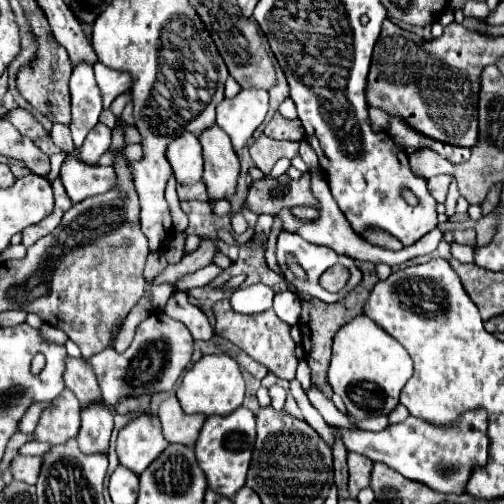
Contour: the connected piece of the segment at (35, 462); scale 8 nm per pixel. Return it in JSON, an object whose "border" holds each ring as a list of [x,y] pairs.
{"border":[[[16,455],[10,463],[10,473],[16,481],[24,481],[28,485],[34,485],[40,473],[40,457],[22,457]]]}

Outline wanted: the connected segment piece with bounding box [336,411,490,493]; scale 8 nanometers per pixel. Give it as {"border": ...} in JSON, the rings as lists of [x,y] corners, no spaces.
{"border":[[[468,411],[452,427],[436,427],[422,419],[408,417],[404,423],[390,425],[378,433],[346,427],[336,427],[336,431],[348,451],[366,455],[372,461],[382,461],[404,477],[428,483],[428,487],[440,493],[464,491],[464,483],[472,473],[472,467],[486,463],[490,445],[486,435],[486,411]]]}

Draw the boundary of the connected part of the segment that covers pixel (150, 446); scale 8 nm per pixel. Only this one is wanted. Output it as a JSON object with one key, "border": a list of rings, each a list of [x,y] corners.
{"border":[[[142,413],[132,419],[124,429],[120,429],[116,441],[120,465],[128,467],[136,475],[140,475],[166,447],[168,441],[162,435],[160,421],[150,413]]]}

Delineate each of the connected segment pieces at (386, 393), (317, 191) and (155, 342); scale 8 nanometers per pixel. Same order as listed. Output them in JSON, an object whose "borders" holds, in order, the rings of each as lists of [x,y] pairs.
{"borders":[[[[360,315],[346,323],[334,337],[332,361],[328,381],[346,403],[346,409],[360,417],[388,415],[398,405],[398,395],[412,377],[412,359],[408,351],[388,333],[384,333],[372,319]]],[[[310,172],[310,176],[311,191],[318,200],[318,217],[316,217],[314,221],[302,221],[302,219],[294,217],[290,209],[278,211],[274,217],[282,221],[282,225],[284,225],[284,229],[286,229],[286,231],[296,233],[296,235],[300,235],[302,239],[306,239],[306,241],[310,241],[310,243],[316,243],[316,245],[328,245],[328,247],[332,247],[334,251],[340,251],[340,253],[352,255],[352,257],[354,257],[354,259],[358,259],[358,261],[370,261],[370,263],[384,261],[384,263],[388,263],[390,267],[392,267],[392,265],[402,263],[402,261],[408,261],[408,259],[412,259],[412,257],[432,253],[432,251],[438,247],[438,243],[440,243],[440,239],[442,239],[442,231],[440,231],[438,227],[434,227],[428,235],[424,235],[422,239],[418,239],[414,245],[404,247],[402,251],[388,251],[388,249],[382,249],[382,247],[370,245],[366,239],[358,237],[358,235],[352,231],[352,227],[350,227],[348,219],[344,219],[344,213],[338,209],[336,201],[332,199],[332,195],[330,195],[330,191],[328,191],[328,185],[326,185],[324,178],[318,172]]],[[[164,313],[148,315],[136,327],[134,341],[124,353],[106,347],[104,351],[90,357],[90,365],[94,367],[94,373],[98,377],[104,403],[110,405],[110,409],[114,409],[126,397],[170,391],[192,359],[192,343],[194,339],[184,323],[174,321]]]]}

